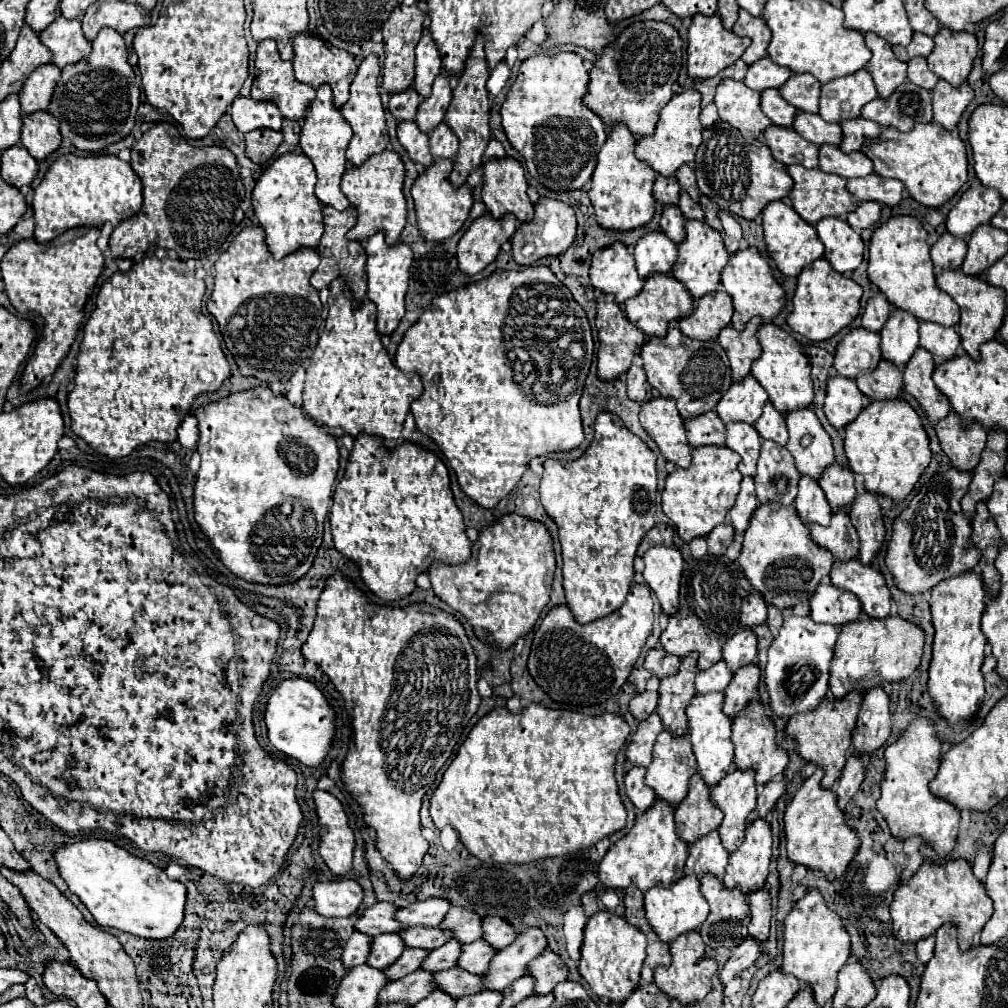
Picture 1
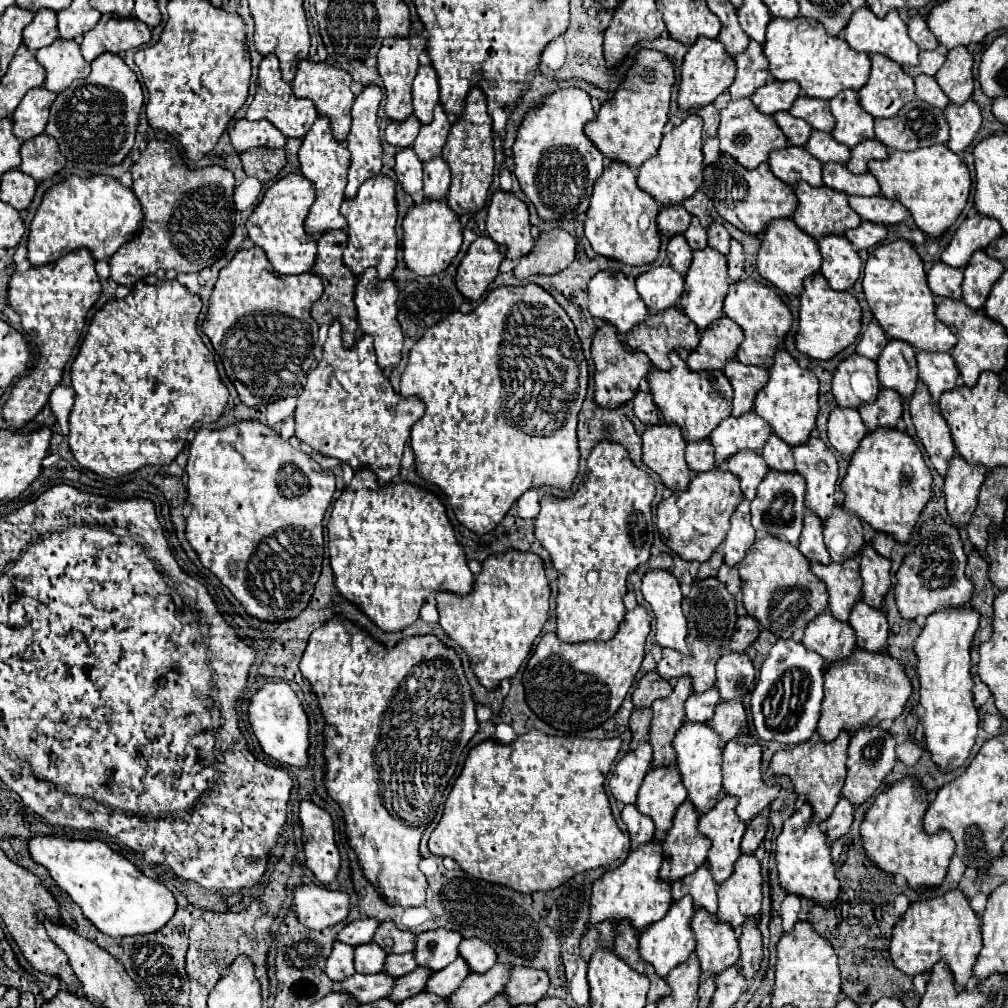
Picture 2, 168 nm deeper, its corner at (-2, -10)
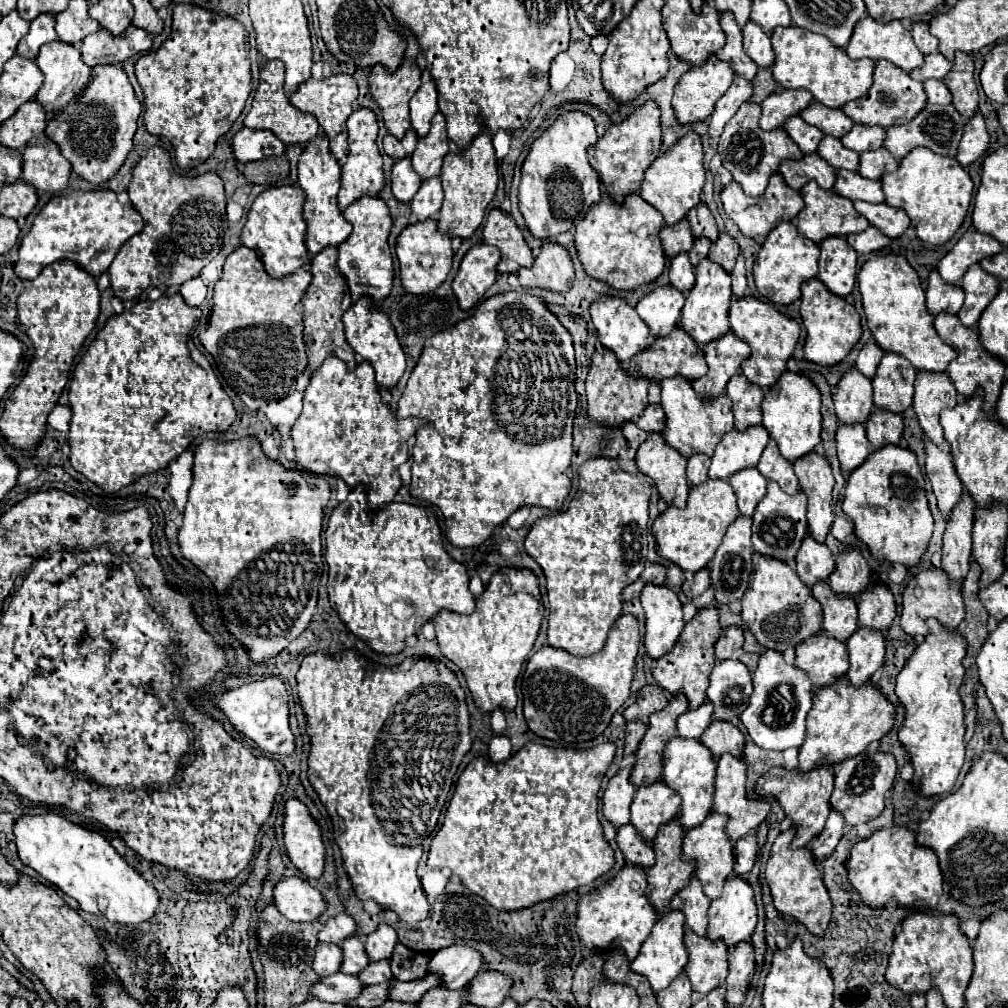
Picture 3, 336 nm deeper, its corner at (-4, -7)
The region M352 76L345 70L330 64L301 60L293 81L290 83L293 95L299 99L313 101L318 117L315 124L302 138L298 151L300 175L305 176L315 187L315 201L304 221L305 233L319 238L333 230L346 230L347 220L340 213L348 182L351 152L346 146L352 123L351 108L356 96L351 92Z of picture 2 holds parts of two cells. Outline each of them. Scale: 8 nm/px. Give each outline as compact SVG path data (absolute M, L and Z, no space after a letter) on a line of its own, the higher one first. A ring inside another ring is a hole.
M301 60L293 81L290 83L293 95L299 99L313 101L318 115L329 119L332 136L335 141L346 142L352 123L351 108L356 96L351 92L352 76L345 70L333 67L330 64Z
M318 115L315 124L302 138L302 145L298 151L300 175L305 176L315 187L315 201L311 205L304 221L305 233L319 238L323 233L333 230L346 230L347 220L340 213L344 200L345 186L348 182L348 169L351 152L346 142L339 143L332 136L329 119Z

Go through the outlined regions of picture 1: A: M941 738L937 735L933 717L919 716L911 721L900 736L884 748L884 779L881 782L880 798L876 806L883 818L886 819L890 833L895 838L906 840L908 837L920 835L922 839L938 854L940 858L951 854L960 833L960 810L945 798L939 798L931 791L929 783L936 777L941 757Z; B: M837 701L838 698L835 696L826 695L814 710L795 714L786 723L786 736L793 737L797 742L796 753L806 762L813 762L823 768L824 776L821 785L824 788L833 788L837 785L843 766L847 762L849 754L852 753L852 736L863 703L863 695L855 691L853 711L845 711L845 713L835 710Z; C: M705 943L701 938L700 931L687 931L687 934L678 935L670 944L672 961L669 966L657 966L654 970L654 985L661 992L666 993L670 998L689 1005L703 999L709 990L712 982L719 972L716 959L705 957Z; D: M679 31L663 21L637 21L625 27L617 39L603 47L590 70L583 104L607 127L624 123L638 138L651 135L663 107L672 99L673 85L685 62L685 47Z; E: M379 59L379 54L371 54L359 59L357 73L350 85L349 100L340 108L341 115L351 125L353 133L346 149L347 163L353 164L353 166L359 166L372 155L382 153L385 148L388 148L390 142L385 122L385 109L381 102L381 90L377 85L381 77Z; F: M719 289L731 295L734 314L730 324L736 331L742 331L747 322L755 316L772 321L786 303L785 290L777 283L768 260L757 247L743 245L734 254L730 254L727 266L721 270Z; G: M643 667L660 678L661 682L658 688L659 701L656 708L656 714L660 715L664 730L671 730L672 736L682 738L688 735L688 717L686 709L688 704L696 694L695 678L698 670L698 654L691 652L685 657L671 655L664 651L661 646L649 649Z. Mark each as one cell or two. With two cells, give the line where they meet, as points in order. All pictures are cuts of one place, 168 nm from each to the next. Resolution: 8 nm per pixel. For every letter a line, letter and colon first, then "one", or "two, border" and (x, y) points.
A: one
B: one
C: one
D: one
E: one
F: one
G: two, border (682, 657), (678, 669), (673, 674), (660, 678)

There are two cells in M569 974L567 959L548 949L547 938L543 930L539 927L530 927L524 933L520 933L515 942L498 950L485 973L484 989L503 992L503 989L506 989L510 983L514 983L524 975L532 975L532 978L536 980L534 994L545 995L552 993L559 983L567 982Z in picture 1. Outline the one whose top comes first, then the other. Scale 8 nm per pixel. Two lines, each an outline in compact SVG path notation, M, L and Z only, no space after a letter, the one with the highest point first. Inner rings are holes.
M530 927L520 933L515 942L498 950L485 973L484 989L503 992L510 983L528 975L527 967L548 949L548 942L543 930Z
M550 949L543 951L543 954L531 960L527 967L528 975L535 978L534 994L545 995L552 993L559 983L567 982L569 969L567 959L554 953Z

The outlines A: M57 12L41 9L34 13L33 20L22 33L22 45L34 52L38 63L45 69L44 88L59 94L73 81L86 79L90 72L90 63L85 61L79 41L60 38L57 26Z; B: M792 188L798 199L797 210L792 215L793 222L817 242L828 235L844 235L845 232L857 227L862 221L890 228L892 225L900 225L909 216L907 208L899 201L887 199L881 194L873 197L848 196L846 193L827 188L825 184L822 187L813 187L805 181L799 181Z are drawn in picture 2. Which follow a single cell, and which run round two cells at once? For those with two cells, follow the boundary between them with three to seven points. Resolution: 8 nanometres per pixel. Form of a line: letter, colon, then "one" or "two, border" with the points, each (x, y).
A: two, border (60, 38), (56, 38), (49, 44), (33, 51)
B: two, border (848, 196), (848, 205), (862, 220)

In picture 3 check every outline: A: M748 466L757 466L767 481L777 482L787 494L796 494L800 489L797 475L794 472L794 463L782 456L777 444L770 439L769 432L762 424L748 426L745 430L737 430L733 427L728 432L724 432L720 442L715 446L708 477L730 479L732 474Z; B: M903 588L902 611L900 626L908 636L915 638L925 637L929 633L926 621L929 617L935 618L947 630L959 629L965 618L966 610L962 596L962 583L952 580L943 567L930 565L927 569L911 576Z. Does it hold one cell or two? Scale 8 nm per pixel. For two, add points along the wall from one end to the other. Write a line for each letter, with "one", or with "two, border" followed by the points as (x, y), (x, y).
A: two, border (769, 438), (761, 451), (756, 465)
B: one

